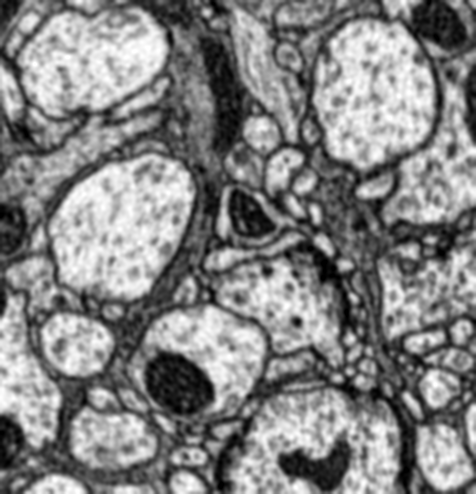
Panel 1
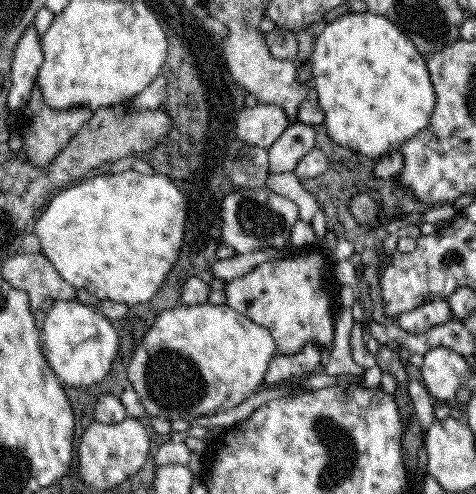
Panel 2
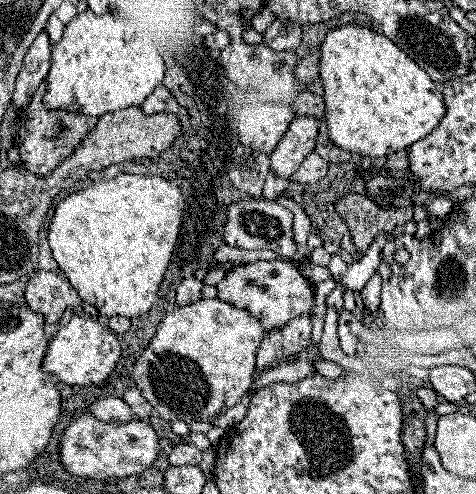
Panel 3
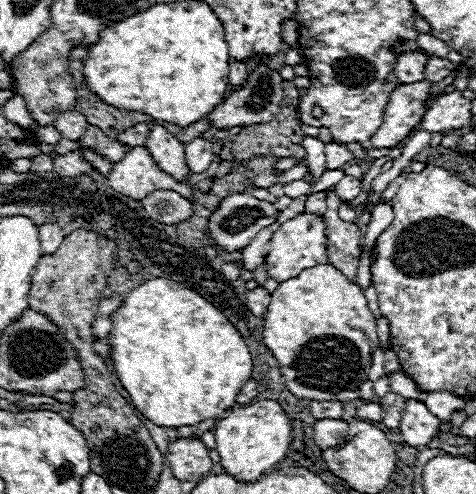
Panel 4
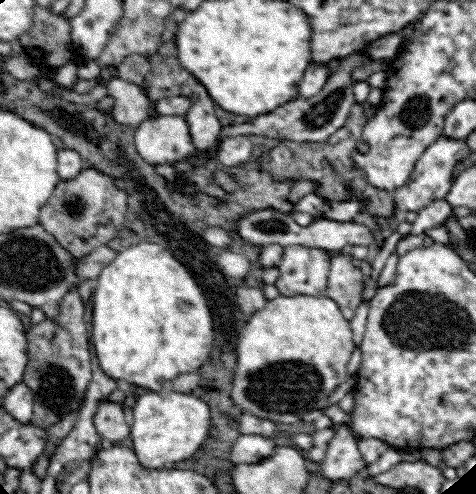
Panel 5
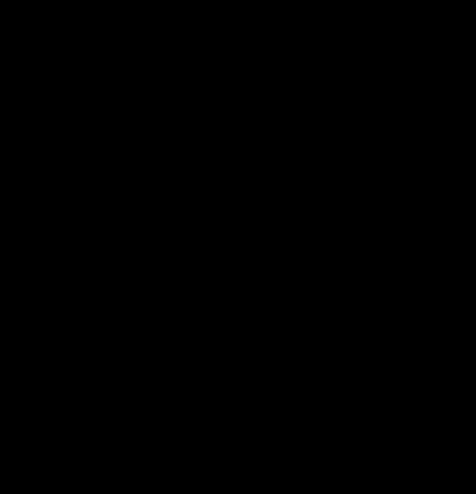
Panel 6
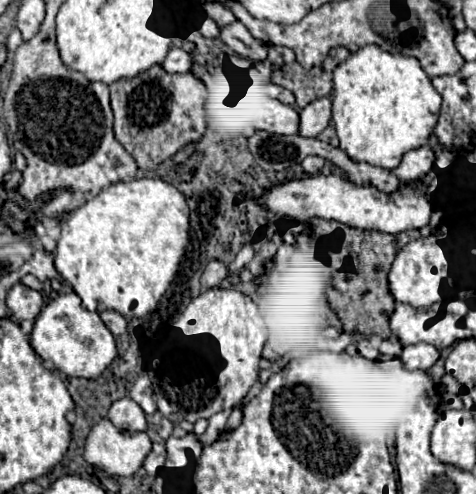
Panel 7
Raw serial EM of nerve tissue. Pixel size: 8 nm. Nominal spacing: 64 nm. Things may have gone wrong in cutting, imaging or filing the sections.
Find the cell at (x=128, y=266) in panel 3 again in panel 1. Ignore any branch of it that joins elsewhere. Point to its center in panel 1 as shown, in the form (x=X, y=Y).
(x=120, y=227)

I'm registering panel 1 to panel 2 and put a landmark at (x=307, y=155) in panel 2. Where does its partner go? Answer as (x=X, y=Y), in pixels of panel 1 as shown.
(x=301, y=170)

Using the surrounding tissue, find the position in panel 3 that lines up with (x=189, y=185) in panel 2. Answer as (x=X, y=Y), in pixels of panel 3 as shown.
(x=189, y=184)

